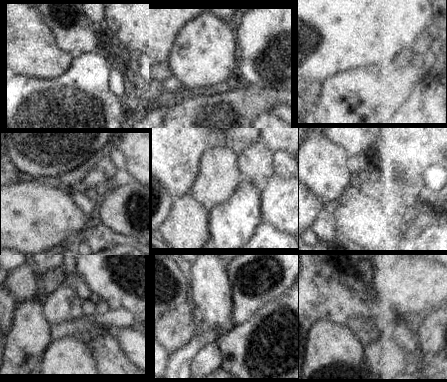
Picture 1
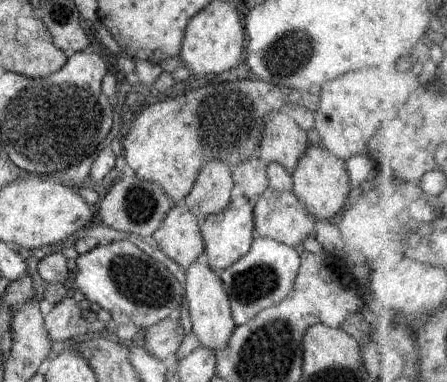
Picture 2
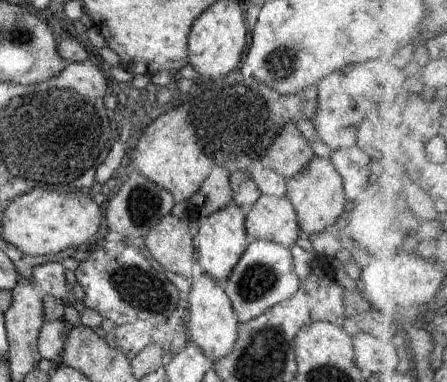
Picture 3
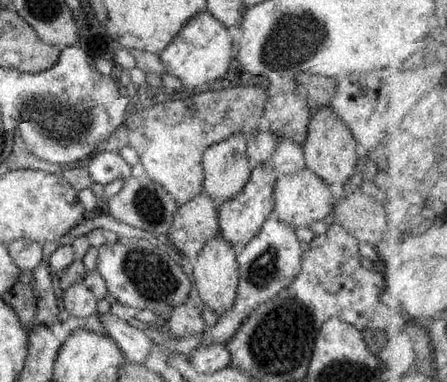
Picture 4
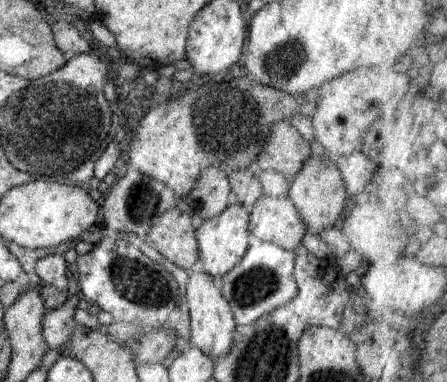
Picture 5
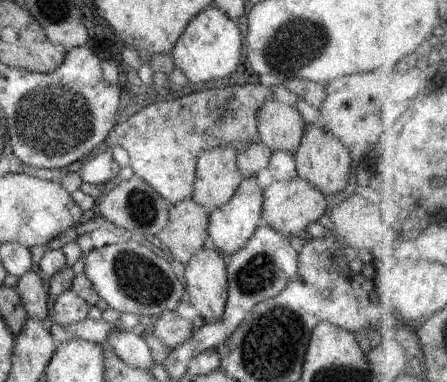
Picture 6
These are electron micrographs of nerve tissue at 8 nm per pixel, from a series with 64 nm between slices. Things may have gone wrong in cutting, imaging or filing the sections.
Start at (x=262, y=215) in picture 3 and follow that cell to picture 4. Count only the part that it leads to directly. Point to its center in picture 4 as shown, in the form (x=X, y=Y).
(x=303, y=199)

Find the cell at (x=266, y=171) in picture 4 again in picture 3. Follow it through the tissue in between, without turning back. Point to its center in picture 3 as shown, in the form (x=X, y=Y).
(x=221, y=238)

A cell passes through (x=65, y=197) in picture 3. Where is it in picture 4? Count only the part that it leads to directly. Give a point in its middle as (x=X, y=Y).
(x=40, y=206)

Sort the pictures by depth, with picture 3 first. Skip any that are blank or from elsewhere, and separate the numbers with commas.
3, 5, 2, 1, 6, 4

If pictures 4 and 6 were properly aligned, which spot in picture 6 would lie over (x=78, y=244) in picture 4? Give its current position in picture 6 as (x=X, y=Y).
(x=71, y=246)

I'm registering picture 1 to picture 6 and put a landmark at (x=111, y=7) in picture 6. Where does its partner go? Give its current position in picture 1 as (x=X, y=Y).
(x=118, y=10)

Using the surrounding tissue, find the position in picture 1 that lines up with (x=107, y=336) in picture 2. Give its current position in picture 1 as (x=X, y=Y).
(x=103, y=327)

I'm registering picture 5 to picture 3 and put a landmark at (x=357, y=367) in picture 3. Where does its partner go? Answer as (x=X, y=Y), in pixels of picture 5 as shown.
(x=356, y=373)

